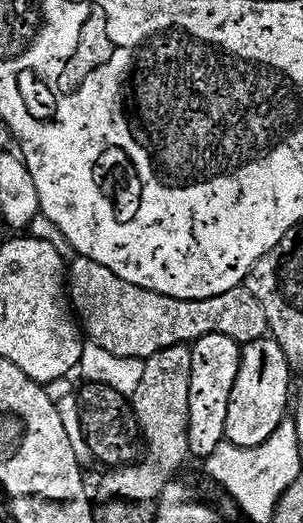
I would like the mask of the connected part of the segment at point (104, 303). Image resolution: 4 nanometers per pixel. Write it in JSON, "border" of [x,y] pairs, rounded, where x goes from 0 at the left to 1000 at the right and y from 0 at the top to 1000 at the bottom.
{"border":[[[248,489],[228,501],[224,574],[281,642],[294,650],[300,644],[333,673],[386,683],[479,686],[541,671],[541,663],[627,660],[673,641],[752,641],[769,652],[809,656],[855,652],[884,637],[871,587],[805,549],[739,556],[739,564],[700,572],[568,572],[409,541],[396,526],[370,526],[356,511],[330,511],[287,491]]]}

